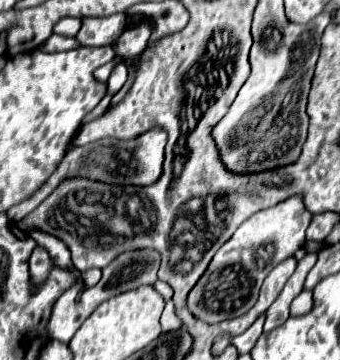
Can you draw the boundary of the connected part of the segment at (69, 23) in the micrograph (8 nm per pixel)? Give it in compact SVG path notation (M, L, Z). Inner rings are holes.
M66 16L64 20L56 22L54 32L56 32L56 34L64 34L64 36L74 36L78 28L80 28L80 20L78 20L78 18L70 18L70 16Z

